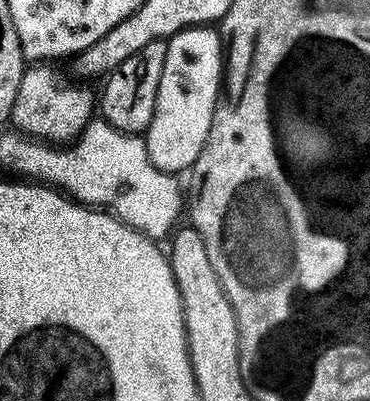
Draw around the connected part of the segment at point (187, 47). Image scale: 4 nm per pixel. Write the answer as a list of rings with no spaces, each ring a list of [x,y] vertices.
[[[209,25],[205,26],[188,26],[185,30],[180,31],[166,42],[166,55],[164,56],[164,72],[160,72],[160,88],[156,92],[156,108],[152,116],[152,124],[146,129],[144,141],[146,143],[146,151],[152,160],[152,164],[156,164],[158,170],[164,170],[167,174],[175,176],[181,175],[181,170],[189,171],[193,167],[194,162],[200,156],[200,152],[204,148],[204,144],[208,140],[208,132],[210,125],[214,119],[214,108],[220,101],[218,95],[218,85],[221,84],[222,78],[224,82],[224,66],[222,70],[222,46],[224,50],[224,39],[217,29],[211,28]]]

